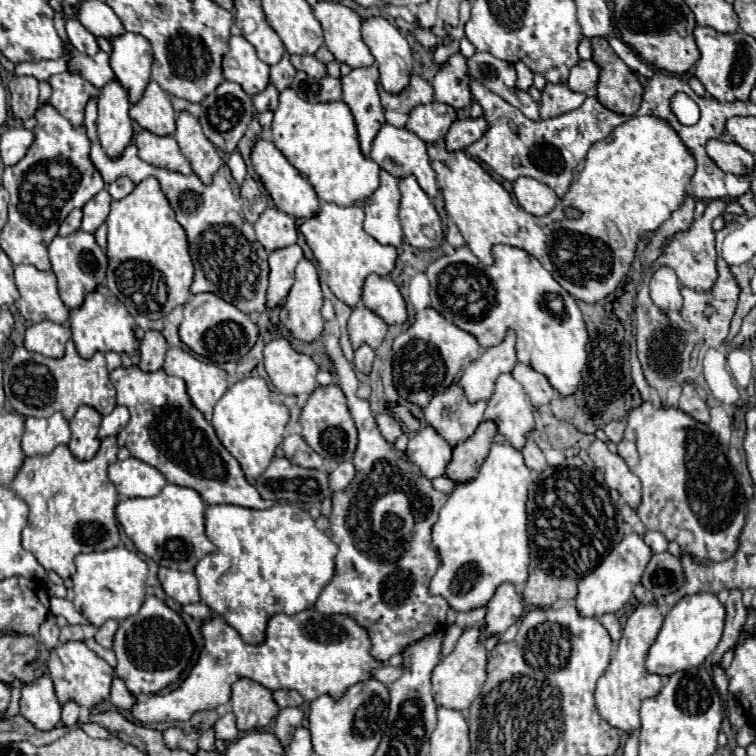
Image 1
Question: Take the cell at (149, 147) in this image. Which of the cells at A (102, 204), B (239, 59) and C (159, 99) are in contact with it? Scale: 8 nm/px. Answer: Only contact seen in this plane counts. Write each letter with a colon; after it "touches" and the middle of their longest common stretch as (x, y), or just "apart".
A: apart
B: apart
C: touches (157, 134)

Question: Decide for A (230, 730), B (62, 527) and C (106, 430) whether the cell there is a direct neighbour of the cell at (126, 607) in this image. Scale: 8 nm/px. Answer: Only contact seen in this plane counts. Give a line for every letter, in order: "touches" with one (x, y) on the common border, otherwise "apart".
A: apart
B: touches (91, 552)
C: apart

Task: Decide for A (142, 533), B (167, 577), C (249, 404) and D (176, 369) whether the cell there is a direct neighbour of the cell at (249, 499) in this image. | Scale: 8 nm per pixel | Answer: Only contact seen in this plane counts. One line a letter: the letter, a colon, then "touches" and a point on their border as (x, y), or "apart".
A: touches (190, 488)
B: apart
C: touches (231, 455)
D: touches (187, 394)

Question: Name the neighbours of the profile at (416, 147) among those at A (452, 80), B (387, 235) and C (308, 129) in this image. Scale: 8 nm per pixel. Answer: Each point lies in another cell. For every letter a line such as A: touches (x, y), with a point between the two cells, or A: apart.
A: apart
B: touches (390, 174)
C: touches (375, 162)

